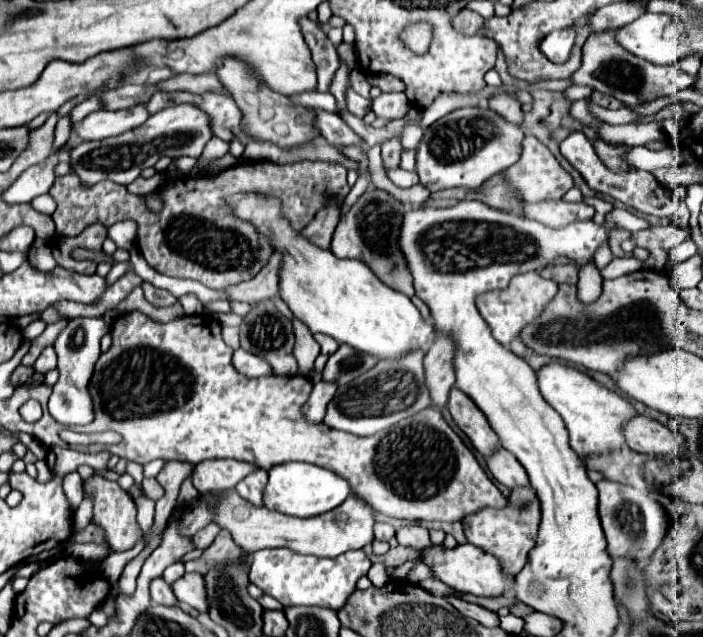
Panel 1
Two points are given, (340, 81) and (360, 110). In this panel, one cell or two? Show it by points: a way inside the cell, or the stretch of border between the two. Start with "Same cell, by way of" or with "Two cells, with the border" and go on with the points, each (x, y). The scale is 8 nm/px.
Two cells, with the border (349, 115), (345, 104), (345, 92), (347, 86), (350, 85)

